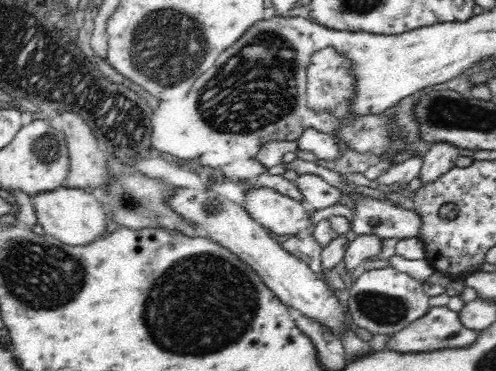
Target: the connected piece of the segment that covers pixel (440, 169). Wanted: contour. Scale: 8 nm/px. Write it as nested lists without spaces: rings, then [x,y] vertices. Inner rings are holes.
[[[434,143],[422,157],[422,168],[418,174],[421,186],[431,183],[454,167],[460,149],[452,143]]]

